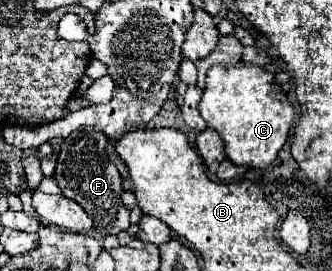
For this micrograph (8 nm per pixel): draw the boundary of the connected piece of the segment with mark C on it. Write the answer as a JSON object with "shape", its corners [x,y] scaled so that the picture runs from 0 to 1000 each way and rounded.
{"shape":[[[720,229],[714,244],[642,244],[623,266],[623,317],[599,376],[599,413],[630,472],[654,480],[678,524],[684,583],[714,613],[792,627],[822,605],[852,546],[889,443],[883,384],[828,317],[828,280],[786,244]]]}

